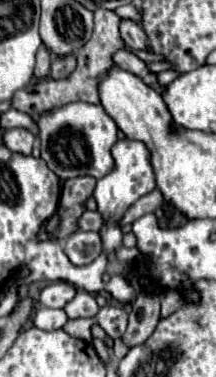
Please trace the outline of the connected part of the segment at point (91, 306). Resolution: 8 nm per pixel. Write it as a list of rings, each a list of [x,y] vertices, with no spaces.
[[[83,289],[77,291],[75,299],[65,305],[65,313],[69,319],[79,319],[79,317],[95,317],[99,313],[99,305],[91,293],[85,293]]]

